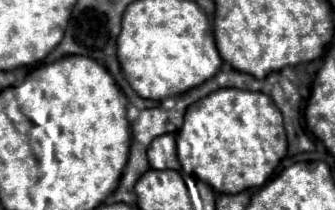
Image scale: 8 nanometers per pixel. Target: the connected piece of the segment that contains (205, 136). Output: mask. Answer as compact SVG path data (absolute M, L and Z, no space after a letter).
M218 89L206 99L194 103L194 107L188 107L176 143L182 171L208 183L218 193L240 193L244 189L264 185L286 155L286 131L282 125L282 113L268 95L242 89Z

